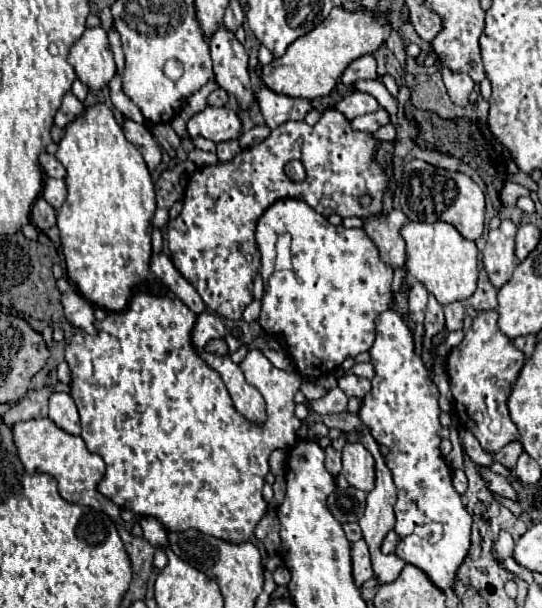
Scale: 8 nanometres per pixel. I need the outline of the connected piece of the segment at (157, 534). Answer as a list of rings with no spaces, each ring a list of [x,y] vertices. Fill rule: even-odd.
[[[144,516],[140,520],[142,524],[142,530],[144,530],[144,538],[154,544],[154,546],[166,546],[168,544],[168,538],[166,538],[166,528],[162,526],[160,520],[152,518],[152,516]]]

